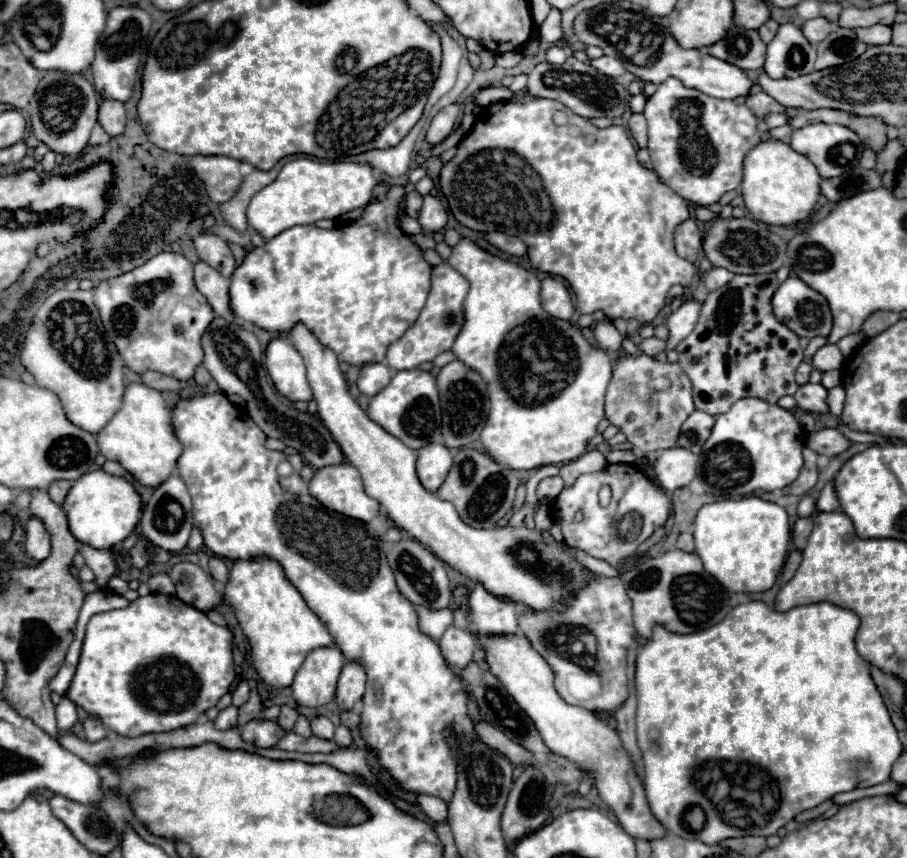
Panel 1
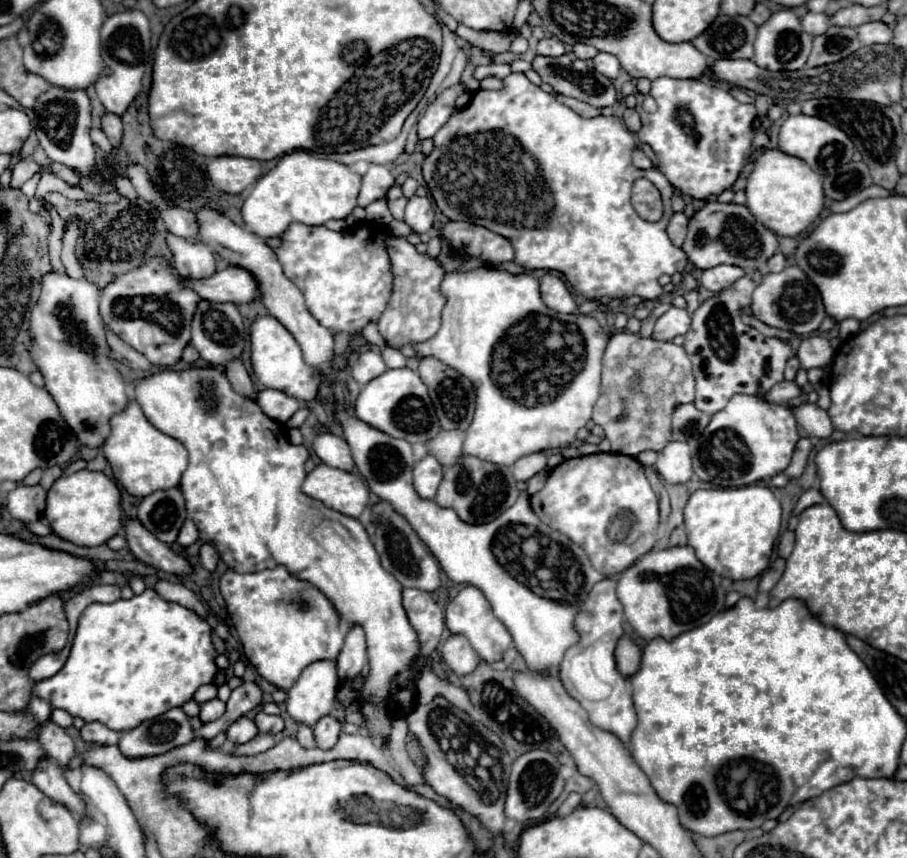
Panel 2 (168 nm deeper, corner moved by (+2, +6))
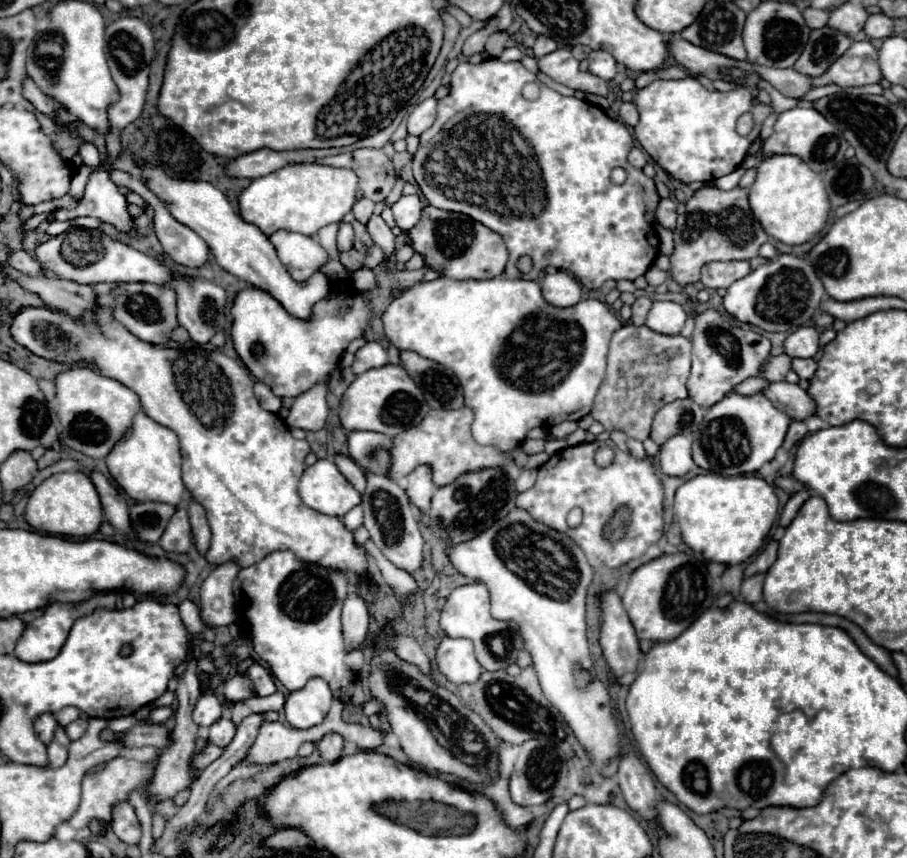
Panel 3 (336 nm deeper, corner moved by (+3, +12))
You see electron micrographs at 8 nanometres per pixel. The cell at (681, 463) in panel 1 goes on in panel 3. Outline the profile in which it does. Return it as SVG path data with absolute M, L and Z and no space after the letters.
M678 434L666 440L666 444L660 446L660 454L658 454L662 474L684 476L694 466L690 448L692 448L692 440L684 434Z

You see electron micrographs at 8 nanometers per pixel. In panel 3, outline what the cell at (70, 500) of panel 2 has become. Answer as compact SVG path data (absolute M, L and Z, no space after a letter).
M74 470L52 474L34 488L24 512L24 520L36 530L54 536L92 536L104 522L104 510L90 474L86 470Z

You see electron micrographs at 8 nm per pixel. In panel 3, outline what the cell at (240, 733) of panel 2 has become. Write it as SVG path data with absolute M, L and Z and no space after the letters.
M222 716L218 722L214 722L210 726L208 740L212 744L218 744L218 746L228 746L234 736L236 736L236 724L232 722L230 716Z

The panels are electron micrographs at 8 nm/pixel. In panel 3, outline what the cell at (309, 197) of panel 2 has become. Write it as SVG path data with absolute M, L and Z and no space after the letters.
M320 162L288 164L272 174L252 180L240 194L240 216L246 222L256 224L266 236L278 230L300 232L306 236L316 234L320 228L342 222L352 210L358 190L358 176L350 168L334 168Z

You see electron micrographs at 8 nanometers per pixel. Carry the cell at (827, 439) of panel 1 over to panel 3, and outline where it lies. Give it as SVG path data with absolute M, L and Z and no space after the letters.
M772 382L764 394L772 400L772 404L786 412L792 420L808 420L816 414L816 402L814 398L800 388L798 384L790 382Z

